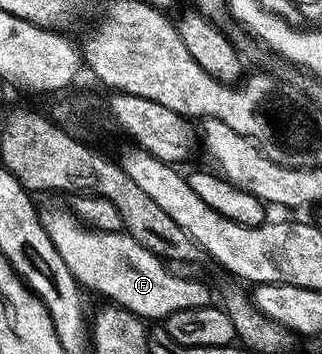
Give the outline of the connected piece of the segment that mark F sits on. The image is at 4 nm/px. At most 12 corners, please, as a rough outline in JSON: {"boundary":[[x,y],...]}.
{"boundary":[[45,209],[44,229],[80,286],[161,323],[214,304],[126,232]]}

